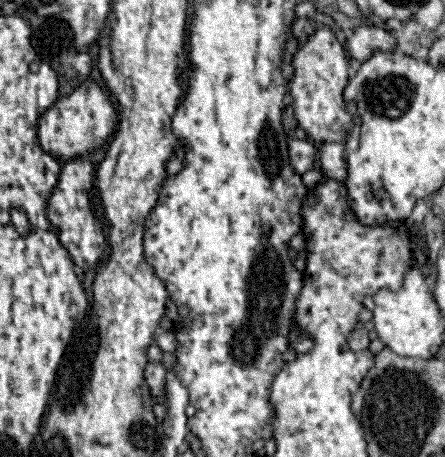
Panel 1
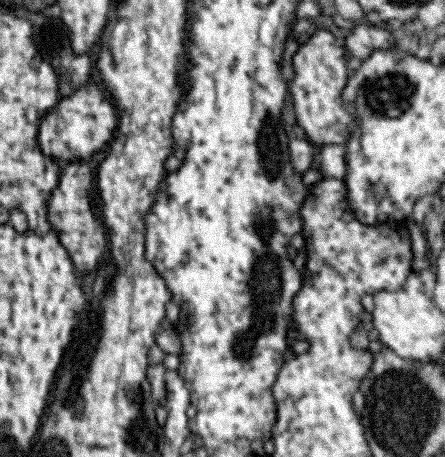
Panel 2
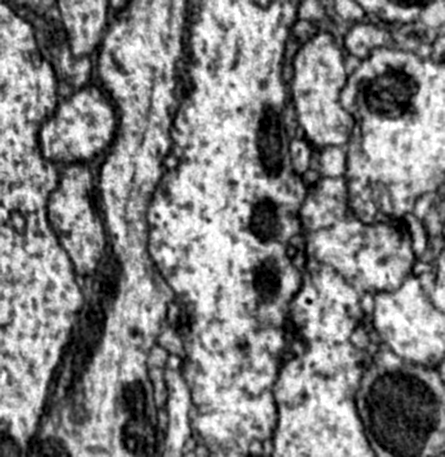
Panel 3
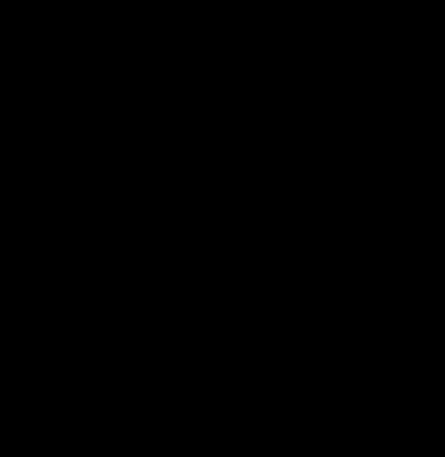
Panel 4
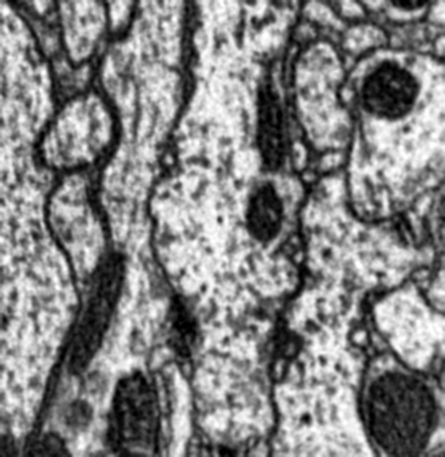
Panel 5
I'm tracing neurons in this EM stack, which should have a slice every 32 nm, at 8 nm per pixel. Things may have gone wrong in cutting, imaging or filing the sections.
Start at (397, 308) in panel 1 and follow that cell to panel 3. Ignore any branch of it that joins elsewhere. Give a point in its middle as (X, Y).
(416, 331)

